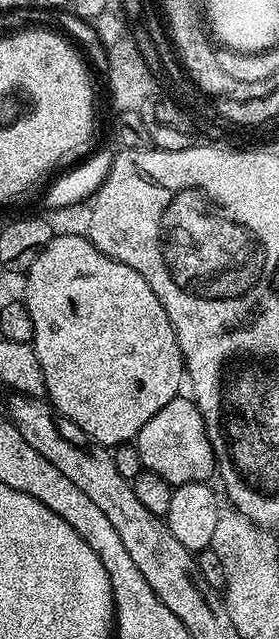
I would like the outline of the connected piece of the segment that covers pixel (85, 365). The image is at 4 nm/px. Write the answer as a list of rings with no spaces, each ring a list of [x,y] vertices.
[[[55,233],[44,252],[25,271],[24,278],[24,301],[32,316],[32,345],[36,360],[40,360],[40,372],[44,372],[45,397],[50,405],[102,446],[113,448],[133,443],[140,428],[168,400],[179,397],[178,389],[184,386],[182,349],[156,292],[152,292],[140,272],[109,258],[84,235]]]

